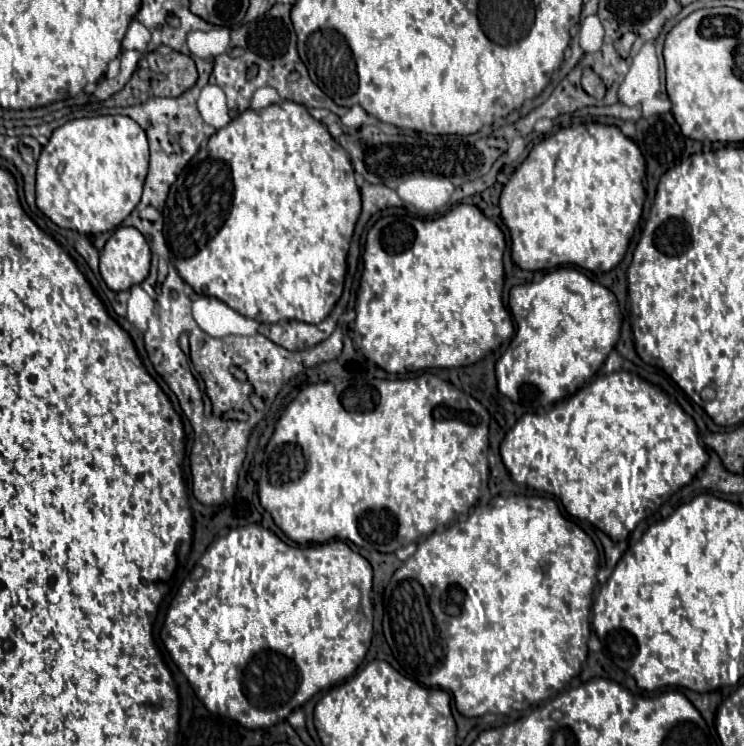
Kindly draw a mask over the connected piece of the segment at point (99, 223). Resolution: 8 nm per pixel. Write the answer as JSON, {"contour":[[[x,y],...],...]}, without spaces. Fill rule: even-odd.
{"contour":[[[95,116],[59,126],[36,170],[36,205],[59,228],[97,236],[117,228],[139,204],[149,168],[145,130],[129,116]]]}

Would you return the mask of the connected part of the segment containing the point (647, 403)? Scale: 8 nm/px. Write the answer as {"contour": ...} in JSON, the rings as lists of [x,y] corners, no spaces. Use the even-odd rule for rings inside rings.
{"contour":[[[626,371],[595,378],[547,416],[525,414],[519,418],[501,444],[501,458],[515,482],[559,499],[569,516],[589,520],[613,542],[627,540],[649,512],[655,512],[671,494],[689,484],[709,460],[705,448],[699,446],[693,418],[665,392]]]}

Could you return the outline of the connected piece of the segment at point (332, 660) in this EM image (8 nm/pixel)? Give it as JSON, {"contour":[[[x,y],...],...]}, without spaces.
{"contour":[[[249,524],[249,526],[235,528],[227,536],[213,542],[207,548],[207,552],[201,556],[199,566],[203,568],[203,576],[199,580],[191,580],[191,578],[185,580],[181,584],[177,596],[171,600],[171,606],[169,606],[167,616],[165,616],[165,624],[161,628],[161,640],[167,648],[167,652],[171,654],[173,662],[185,674],[185,678],[189,680],[191,688],[195,690],[197,698],[205,704],[205,708],[209,712],[231,718],[249,730],[269,728],[269,726],[285,720],[293,710],[301,708],[317,692],[327,690],[327,688],[347,680],[349,676],[353,676],[355,670],[359,668],[359,664],[363,662],[367,648],[371,644],[371,636],[373,636],[373,628],[371,628],[371,620],[373,620],[373,606],[371,606],[373,572],[371,572],[371,564],[363,556],[353,552],[345,542],[337,540],[337,542],[329,542],[329,544],[321,544],[321,546],[313,546],[313,548],[309,548],[309,546],[297,548],[297,546],[289,546],[283,540],[279,540],[271,530],[265,530],[259,524]]]}

